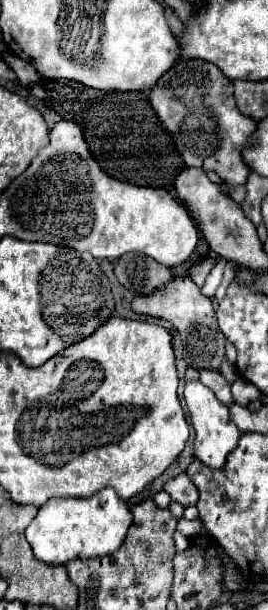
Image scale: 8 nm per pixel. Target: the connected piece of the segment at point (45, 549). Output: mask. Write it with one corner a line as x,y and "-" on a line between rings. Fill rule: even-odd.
112,488
100,490
88,500
52,498
40,510
38,516
26,528
26,540
38,560
48,564
66,564
76,558
100,558
112,554
124,542
124,536
132,524
128,504

